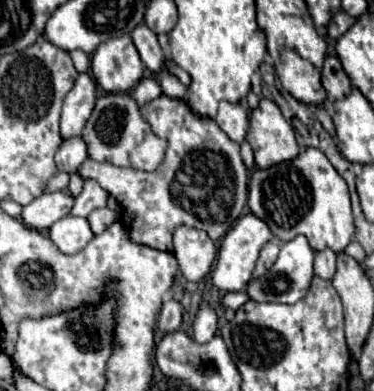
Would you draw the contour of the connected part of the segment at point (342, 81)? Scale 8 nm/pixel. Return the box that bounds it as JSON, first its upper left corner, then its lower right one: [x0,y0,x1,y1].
[321,57,351,101]

